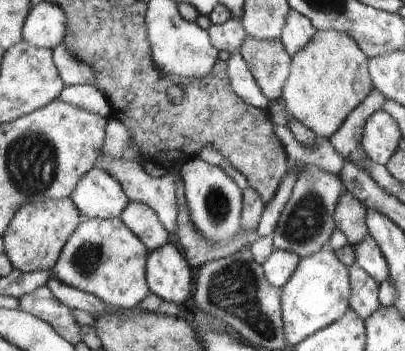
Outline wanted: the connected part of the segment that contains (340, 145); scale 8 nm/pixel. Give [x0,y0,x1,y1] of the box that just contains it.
[328,88,386,170]

